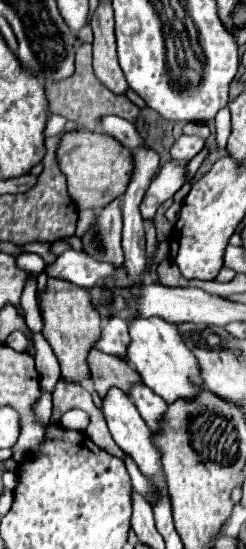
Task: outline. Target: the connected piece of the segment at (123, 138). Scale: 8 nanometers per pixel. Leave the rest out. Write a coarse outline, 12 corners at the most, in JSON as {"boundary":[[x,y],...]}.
{"boundary":[[105,116],[101,128],[129,150],[143,144],[137,128],[117,116]]}

